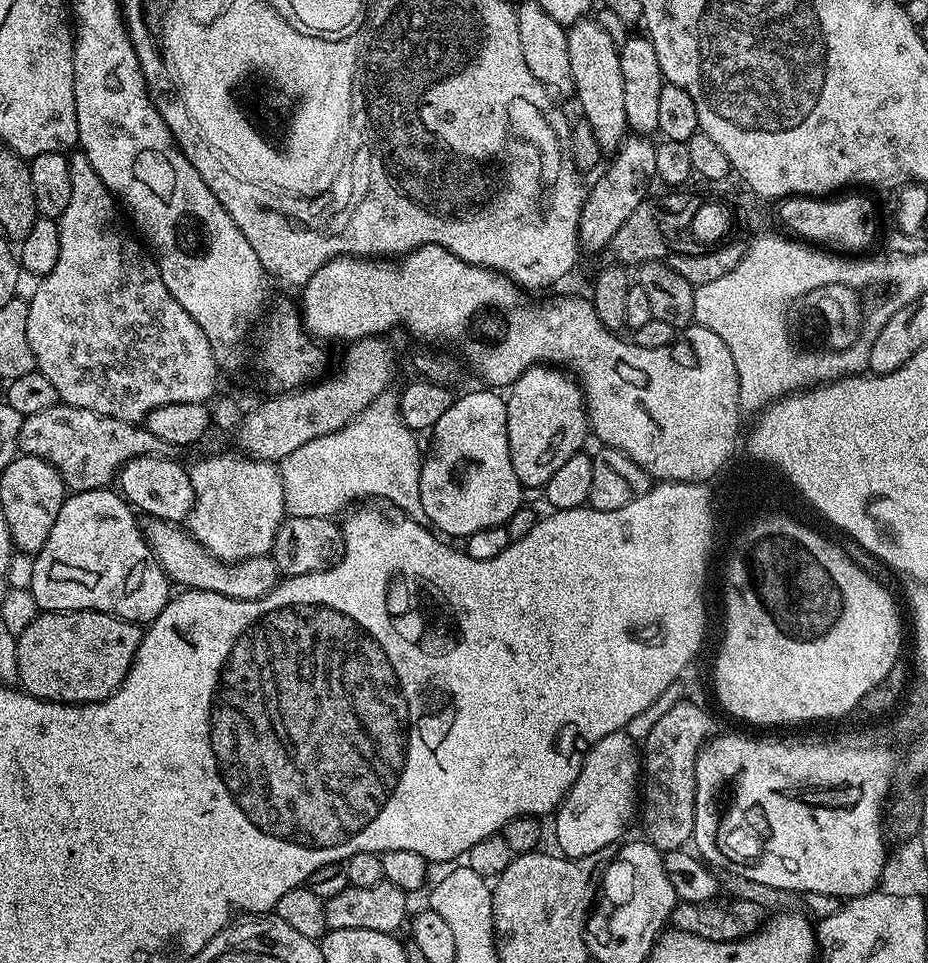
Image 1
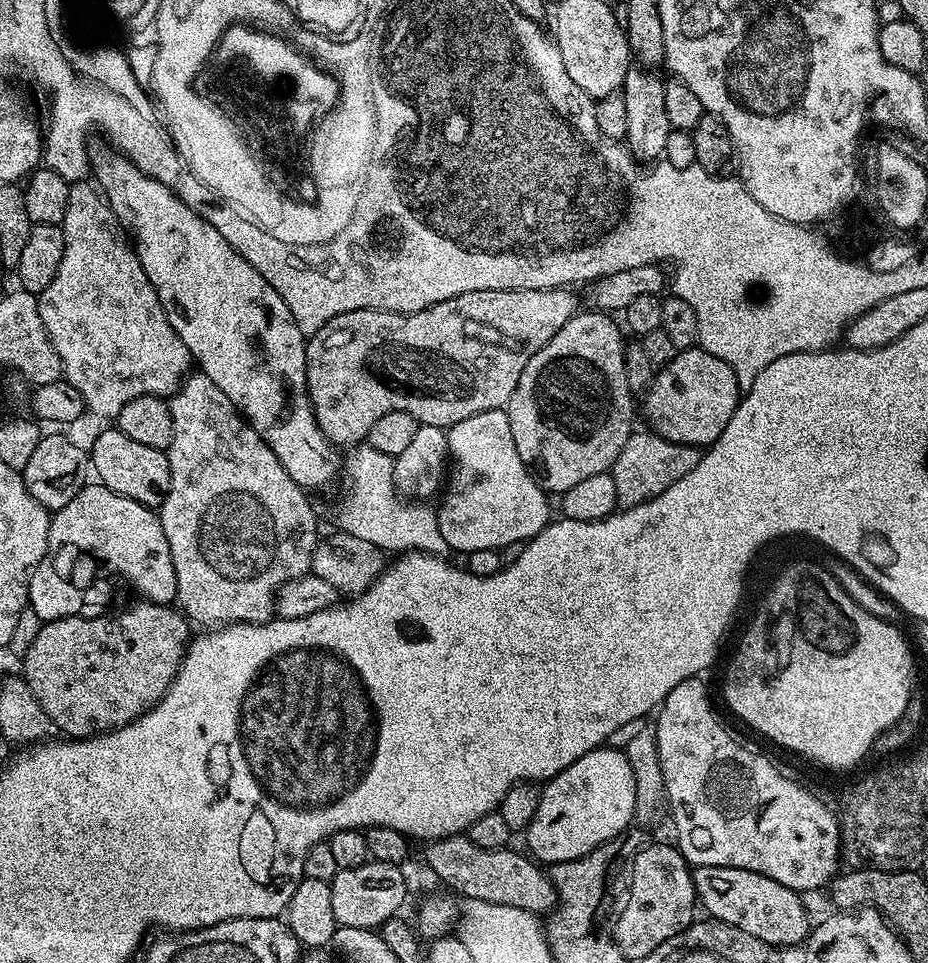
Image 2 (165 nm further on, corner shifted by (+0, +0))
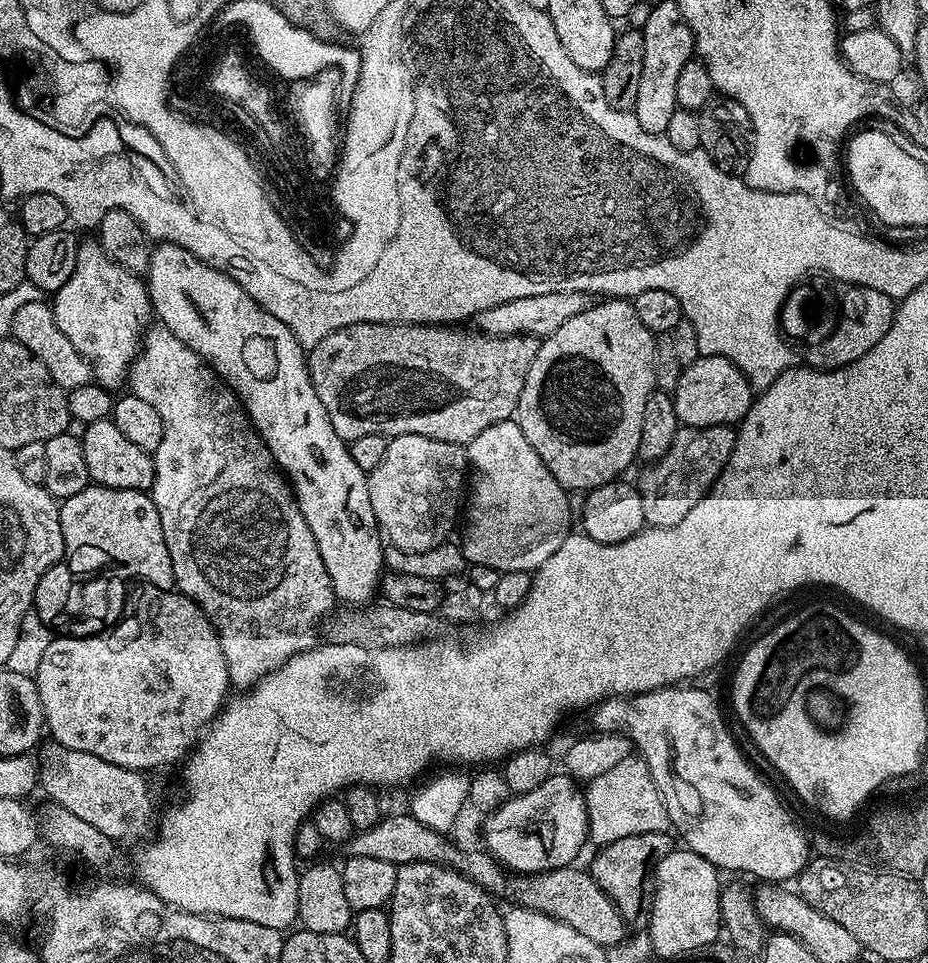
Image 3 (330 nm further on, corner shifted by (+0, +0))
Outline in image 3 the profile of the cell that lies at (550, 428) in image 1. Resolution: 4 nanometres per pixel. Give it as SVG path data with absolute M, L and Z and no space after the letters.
M604 298L601 301L601 304L600 301L593 303L590 310L582 310L582 314L570 318L570 322L562 322L562 326L558 326L558 330L554 330L554 334L540 340L540 349L534 362L530 362L530 370L526 374L526 382L522 386L522 394L518 398L514 417L522 434L526 434L526 442L530 442L530 446L534 446L534 454L538 454L538 458L542 458L546 470L550 470L550 474L554 474L554 478L566 490L573 490L572 488L591 490L611 480L619 480L632 463L637 463L642 442L642 414L646 411L646 398L650 398L650 394L656 388L656 379L654 378L656 336L646 326L642 326L634 306L627 299Z

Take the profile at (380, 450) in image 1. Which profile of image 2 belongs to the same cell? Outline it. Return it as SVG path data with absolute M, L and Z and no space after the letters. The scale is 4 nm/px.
M367 442L349 452L352 453L342 460L344 497L336 512L339 531L354 534L354 538L362 538L365 542L374 542L374 546L388 554L428 552L432 556L443 557L449 546L446 538L442 538L442 530L438 530L435 511L431 507L428 509L427 503L402 499L394 482L393 457L382 454L382 450L374 450Z

